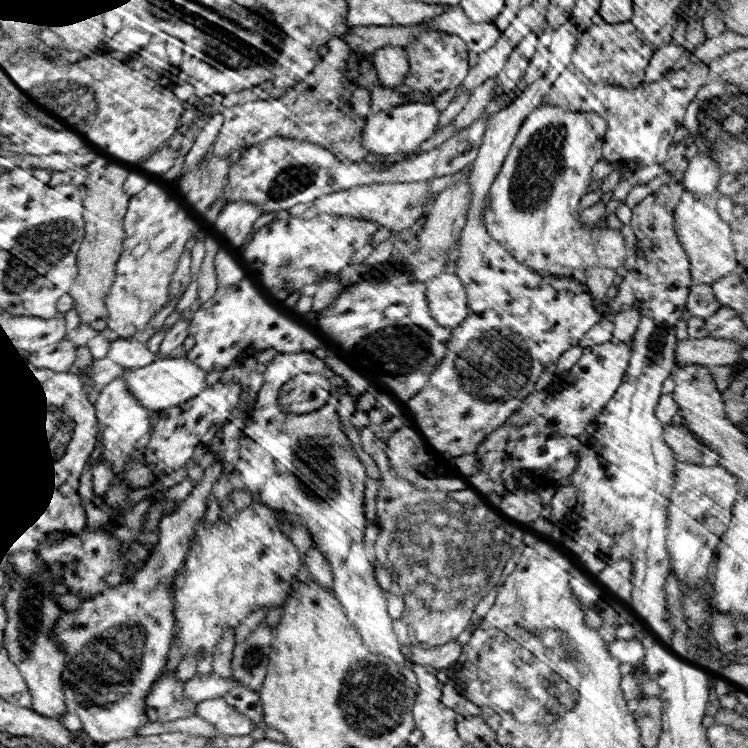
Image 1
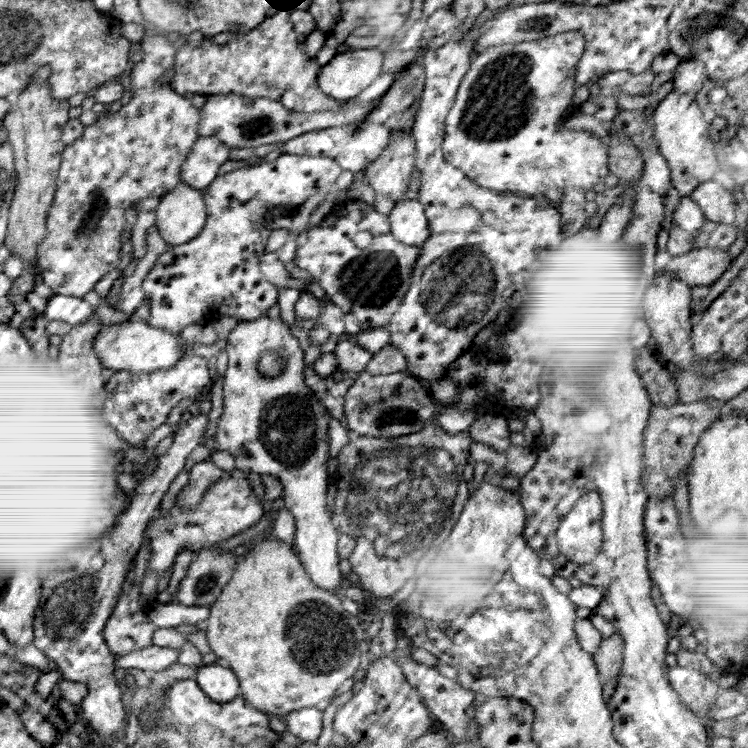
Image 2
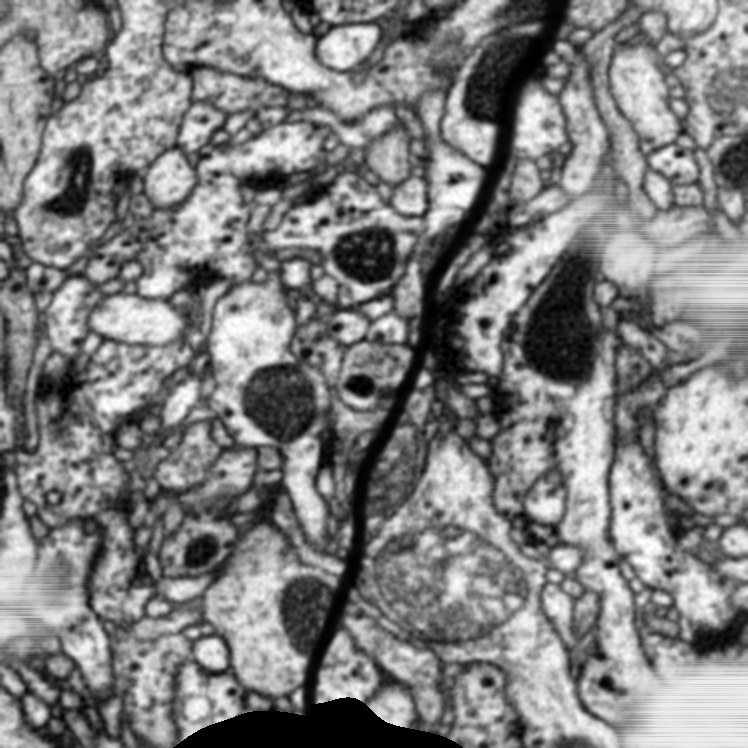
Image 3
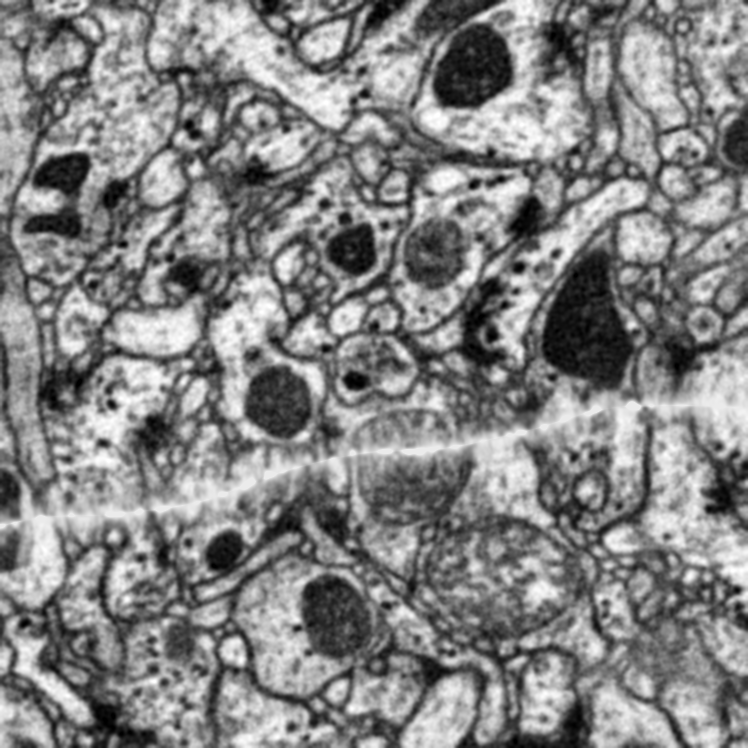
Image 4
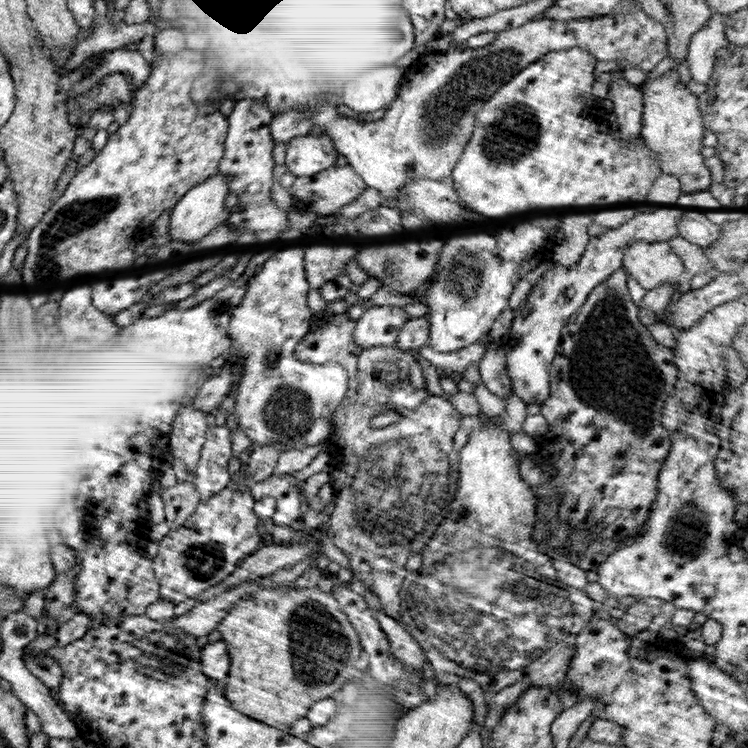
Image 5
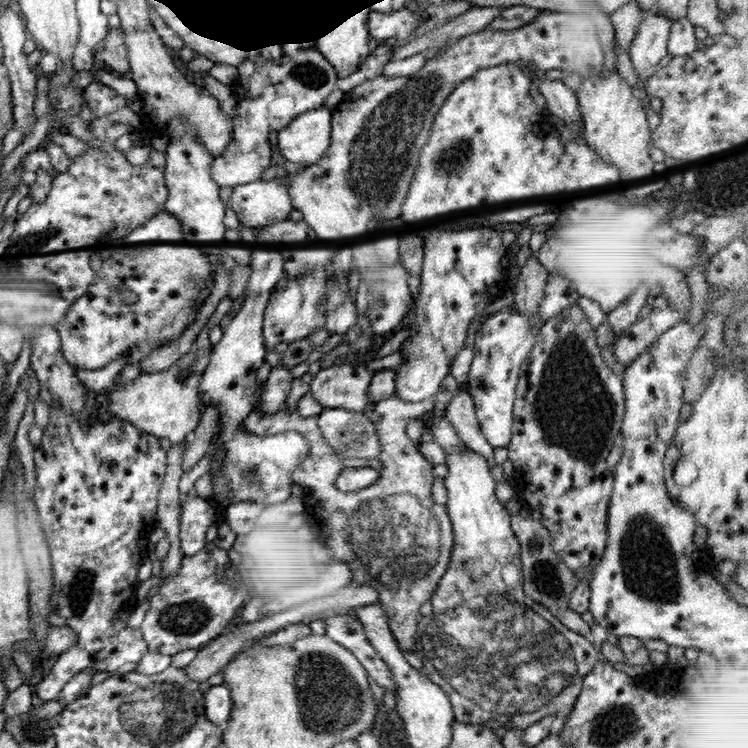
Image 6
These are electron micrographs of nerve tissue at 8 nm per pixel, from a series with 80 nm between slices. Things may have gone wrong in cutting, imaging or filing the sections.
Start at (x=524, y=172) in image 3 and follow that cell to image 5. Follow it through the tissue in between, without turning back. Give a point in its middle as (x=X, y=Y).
(x=575, y=237)

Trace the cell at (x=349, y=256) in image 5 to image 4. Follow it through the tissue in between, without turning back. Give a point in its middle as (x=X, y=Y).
(x=289, y=264)

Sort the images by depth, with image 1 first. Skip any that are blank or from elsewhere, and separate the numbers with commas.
1, 2, 3, 4, 5, 6

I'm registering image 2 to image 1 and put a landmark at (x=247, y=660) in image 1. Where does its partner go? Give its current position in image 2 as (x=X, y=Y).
(x=197, y=592)

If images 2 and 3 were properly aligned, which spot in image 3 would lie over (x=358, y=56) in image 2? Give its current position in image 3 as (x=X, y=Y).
(x=351, y=30)

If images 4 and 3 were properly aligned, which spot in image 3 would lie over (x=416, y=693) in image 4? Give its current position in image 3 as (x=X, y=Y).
(x=355, y=691)

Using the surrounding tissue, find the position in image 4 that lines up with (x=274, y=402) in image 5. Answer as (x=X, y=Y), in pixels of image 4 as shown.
(x=265, y=395)

